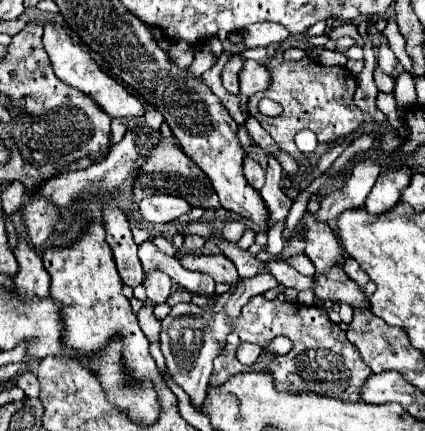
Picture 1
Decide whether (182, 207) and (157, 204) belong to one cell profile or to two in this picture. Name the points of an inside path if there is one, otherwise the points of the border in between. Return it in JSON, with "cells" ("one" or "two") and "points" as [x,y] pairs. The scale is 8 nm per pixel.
{"cells":"one","points":[[169,203]]}

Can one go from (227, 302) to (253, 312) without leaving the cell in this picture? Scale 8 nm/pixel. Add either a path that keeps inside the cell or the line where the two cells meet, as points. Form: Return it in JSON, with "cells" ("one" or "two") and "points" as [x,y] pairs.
{"cells":"two","points":[[210,381],[211,374],[213,373],[213,362],[224,350],[228,335],[233,331],[233,322],[239,320],[241,310],[254,297],[262,294]]}

